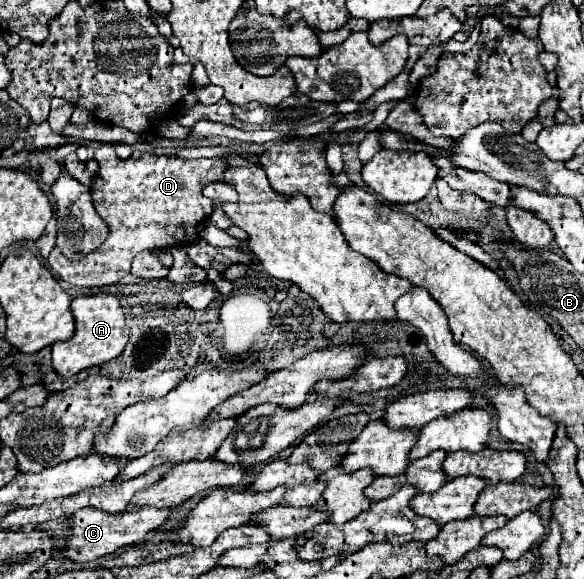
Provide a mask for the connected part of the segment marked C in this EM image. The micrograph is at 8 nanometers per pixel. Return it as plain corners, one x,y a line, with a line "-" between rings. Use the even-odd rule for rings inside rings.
150,505
130,509
130,511
124,511
124,513
116,513
116,515
100,511
96,507
84,507
84,509
80,509
72,515
72,533
70,533
70,541
66,545
68,549
66,549
64,555
68,559
86,563
86,561
98,559
102,555
114,553
120,547
144,543
148,539
150,531
162,527
170,519
172,513
174,513
174,507
158,509
158,507
150,507

